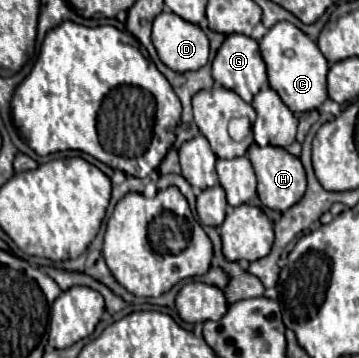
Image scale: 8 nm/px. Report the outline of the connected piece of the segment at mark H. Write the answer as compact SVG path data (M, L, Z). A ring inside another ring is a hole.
M252 144L250 150L248 150L248 158L254 166L256 176L258 176L258 198L266 208L284 212L304 196L304 192L306 192L306 174L304 174L302 162L296 156L288 154L284 148L274 148L274 146L260 148L260 146Z

